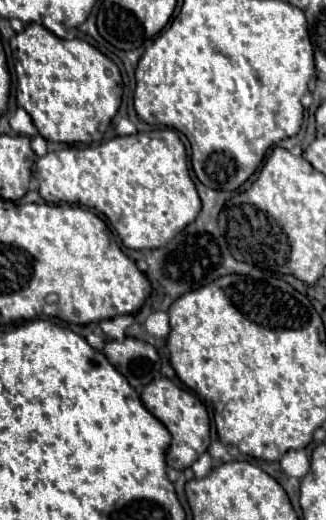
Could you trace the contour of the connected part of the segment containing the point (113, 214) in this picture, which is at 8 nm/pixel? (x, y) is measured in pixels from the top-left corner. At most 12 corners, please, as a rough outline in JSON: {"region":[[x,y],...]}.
{"region":[[173,130],[37,160],[41,198],[95,208],[133,250],[201,208]]}

